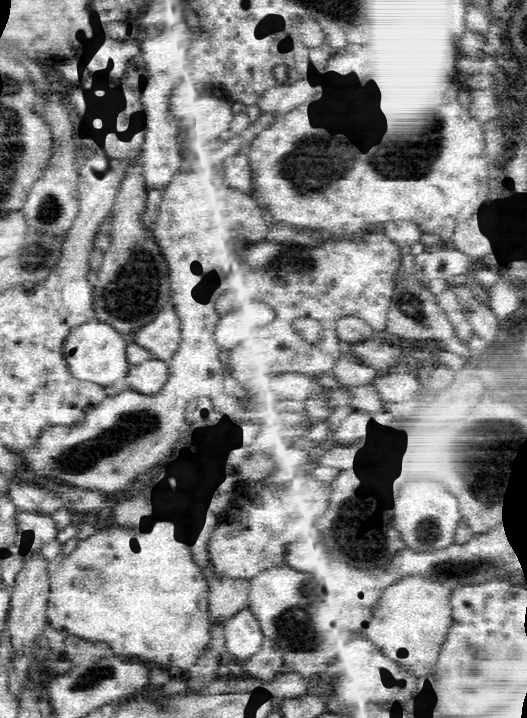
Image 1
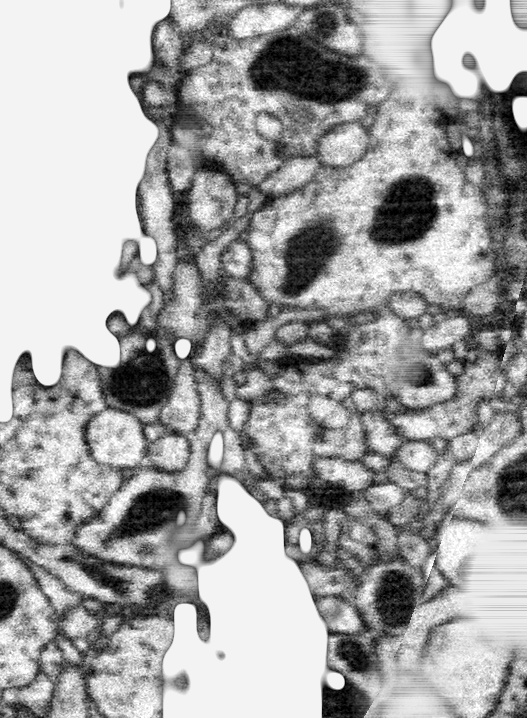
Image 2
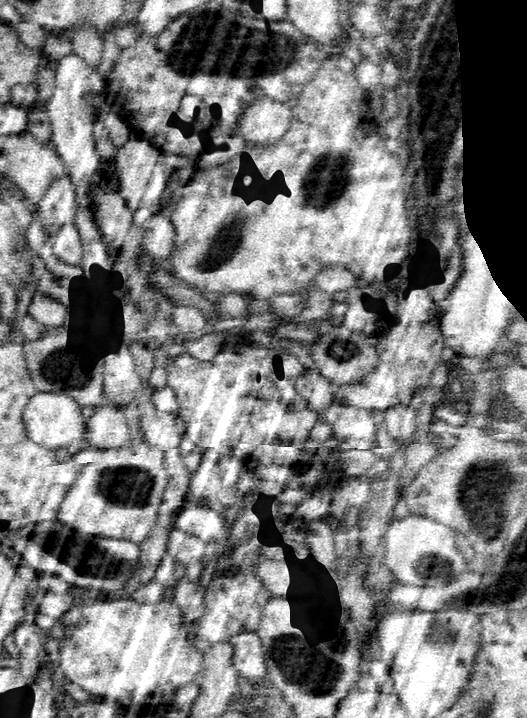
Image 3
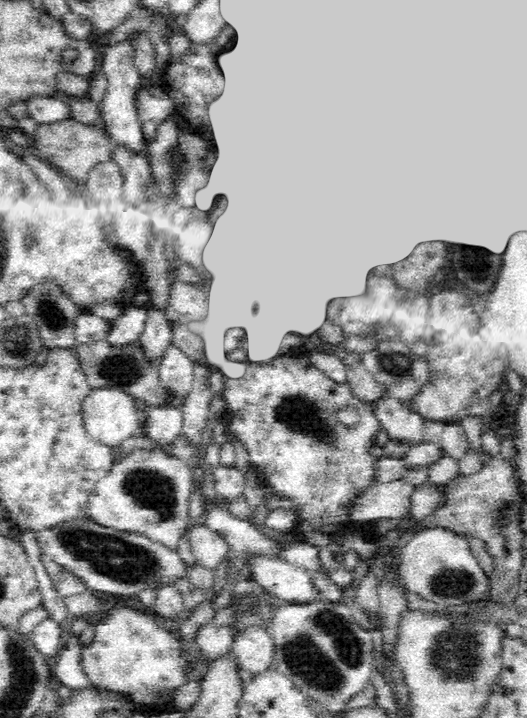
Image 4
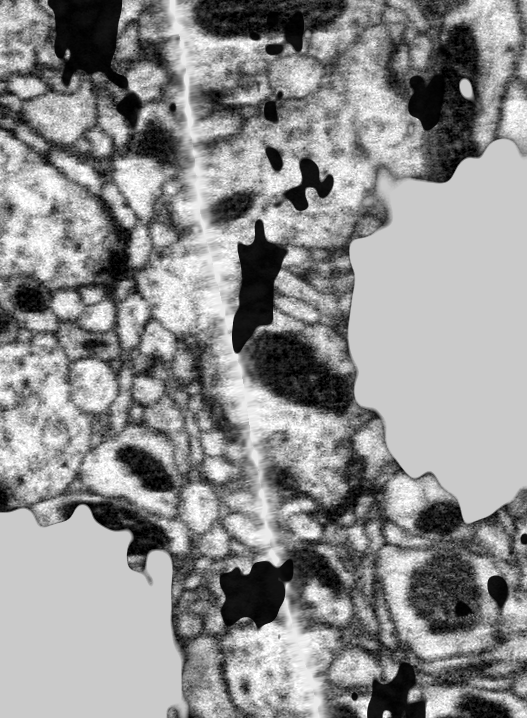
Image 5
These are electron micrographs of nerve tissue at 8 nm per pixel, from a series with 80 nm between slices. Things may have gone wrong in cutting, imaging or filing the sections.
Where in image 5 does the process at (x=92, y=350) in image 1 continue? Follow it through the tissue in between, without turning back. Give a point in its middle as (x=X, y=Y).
(x=93, y=383)

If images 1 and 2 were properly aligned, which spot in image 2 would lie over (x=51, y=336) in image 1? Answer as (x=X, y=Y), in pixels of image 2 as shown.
(x=63, y=422)

